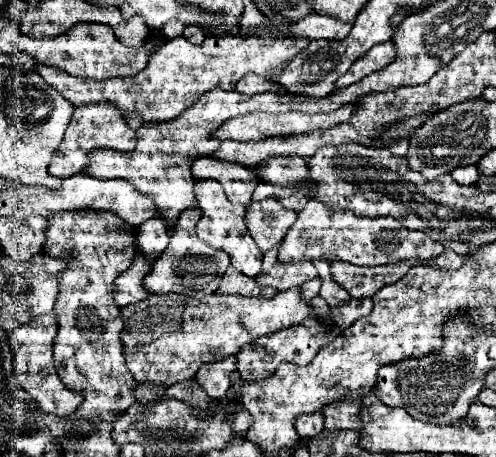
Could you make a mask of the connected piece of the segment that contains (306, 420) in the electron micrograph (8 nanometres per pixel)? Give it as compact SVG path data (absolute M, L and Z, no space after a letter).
M312 412L308 416L298 416L296 430L302 438L318 436L324 430L324 414L322 412Z

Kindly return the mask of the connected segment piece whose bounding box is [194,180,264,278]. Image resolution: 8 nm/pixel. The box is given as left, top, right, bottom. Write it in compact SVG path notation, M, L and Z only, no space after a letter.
M200 180L202 184L194 184L194 192L196 192L196 200L204 212L204 216L200 218L200 224L196 226L198 238L204 240L206 244L224 250L230 256L230 262L234 268L238 268L242 274L246 276L256 276L262 268L262 252L256 246L256 242L252 240L252 236L248 236L248 230L244 228L245 206L233 204L224 196L224 188L220 188L220 184L216 180Z

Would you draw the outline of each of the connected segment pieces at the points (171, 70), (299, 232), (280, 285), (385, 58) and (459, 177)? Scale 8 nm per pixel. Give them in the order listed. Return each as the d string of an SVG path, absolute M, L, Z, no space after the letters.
M262 32L250 38L224 34L224 36L208 36L200 46L190 44L186 38L174 38L166 42L156 54L150 56L148 66L132 78L116 78L116 80L88 80L76 78L66 72L60 72L52 66L44 66L44 80L52 84L68 102L74 106L90 104L92 100L108 100L116 104L120 112L140 112L146 122L152 120L172 120L196 100L208 92L208 88L224 88L234 90L234 84L248 74L254 72L258 76L268 76L272 68L288 64L292 56L300 54L310 44L308 38L298 38L292 34L276 34Z
M308 200L308 204L298 212L298 220L292 224L288 234L282 240L278 260L292 262L292 260L316 260L324 258L344 260L358 266L378 266L378 264L392 264L408 258L432 260L444 252L444 246L424 232L408 230L398 220L390 216L382 218L360 218L350 210L330 208L316 200Z
M292 262L292 264L274 264L268 272L260 272L254 280L260 286L272 286L280 292L300 286L312 278L316 278L318 272L312 266L312 262Z
M392 40L376 44L376 48L368 50L360 60L356 60L356 64L352 64L352 68L344 76L340 76L340 84L336 88L346 88L354 82L360 82L364 76L386 68L394 58L396 58L396 46L392 46Z
M468 166L468 168L456 168L452 172L452 178L458 184L476 184L478 180L478 168L476 166Z

